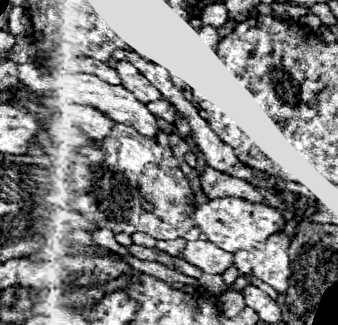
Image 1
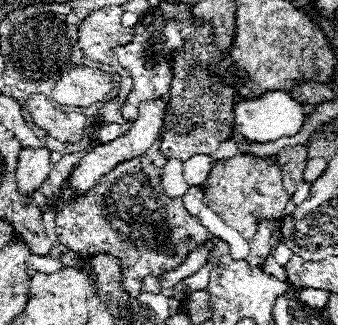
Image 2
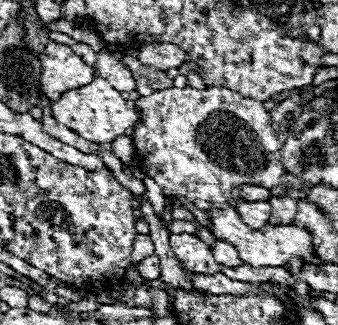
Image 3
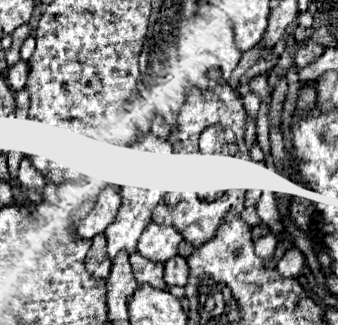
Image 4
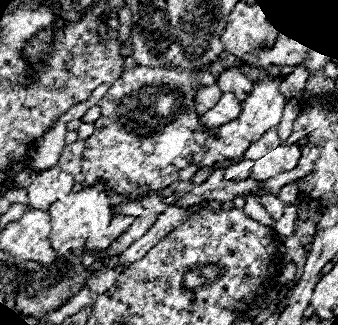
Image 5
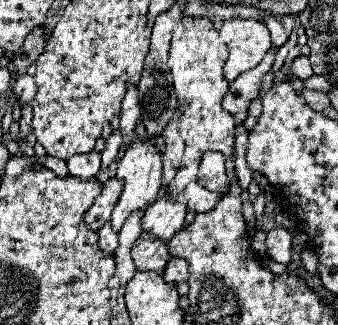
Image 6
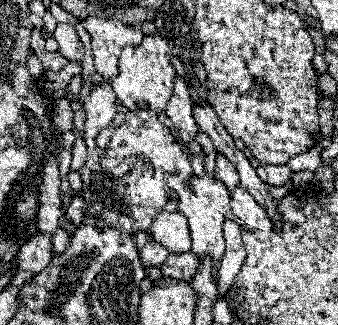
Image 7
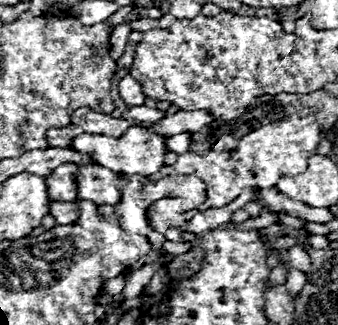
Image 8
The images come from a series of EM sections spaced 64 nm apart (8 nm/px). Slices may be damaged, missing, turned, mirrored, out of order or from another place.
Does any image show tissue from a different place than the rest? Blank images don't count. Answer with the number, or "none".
2

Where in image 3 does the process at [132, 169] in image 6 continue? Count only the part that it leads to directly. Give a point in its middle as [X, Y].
[274, 244]

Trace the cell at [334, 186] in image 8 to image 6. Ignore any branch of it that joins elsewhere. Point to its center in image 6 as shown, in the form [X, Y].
[249, 41]

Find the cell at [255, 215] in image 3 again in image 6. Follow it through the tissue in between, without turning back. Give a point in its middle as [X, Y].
[166, 216]

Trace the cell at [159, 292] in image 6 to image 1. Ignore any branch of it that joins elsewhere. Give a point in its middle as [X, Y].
[5, 129]

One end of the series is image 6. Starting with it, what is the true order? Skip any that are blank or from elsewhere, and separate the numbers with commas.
6, 8, 4, 7, 1, 5, 3

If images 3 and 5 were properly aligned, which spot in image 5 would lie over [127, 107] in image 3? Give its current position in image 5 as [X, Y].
[88, 190]

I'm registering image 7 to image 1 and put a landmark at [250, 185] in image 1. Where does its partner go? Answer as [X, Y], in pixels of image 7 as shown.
[187, 76]

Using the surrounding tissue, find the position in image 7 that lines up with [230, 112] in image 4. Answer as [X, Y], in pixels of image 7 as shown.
[123, 140]

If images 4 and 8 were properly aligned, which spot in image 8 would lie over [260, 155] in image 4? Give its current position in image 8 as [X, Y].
[193, 236]

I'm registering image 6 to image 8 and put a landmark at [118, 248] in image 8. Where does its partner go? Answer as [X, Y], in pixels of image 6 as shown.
[226, 227]

